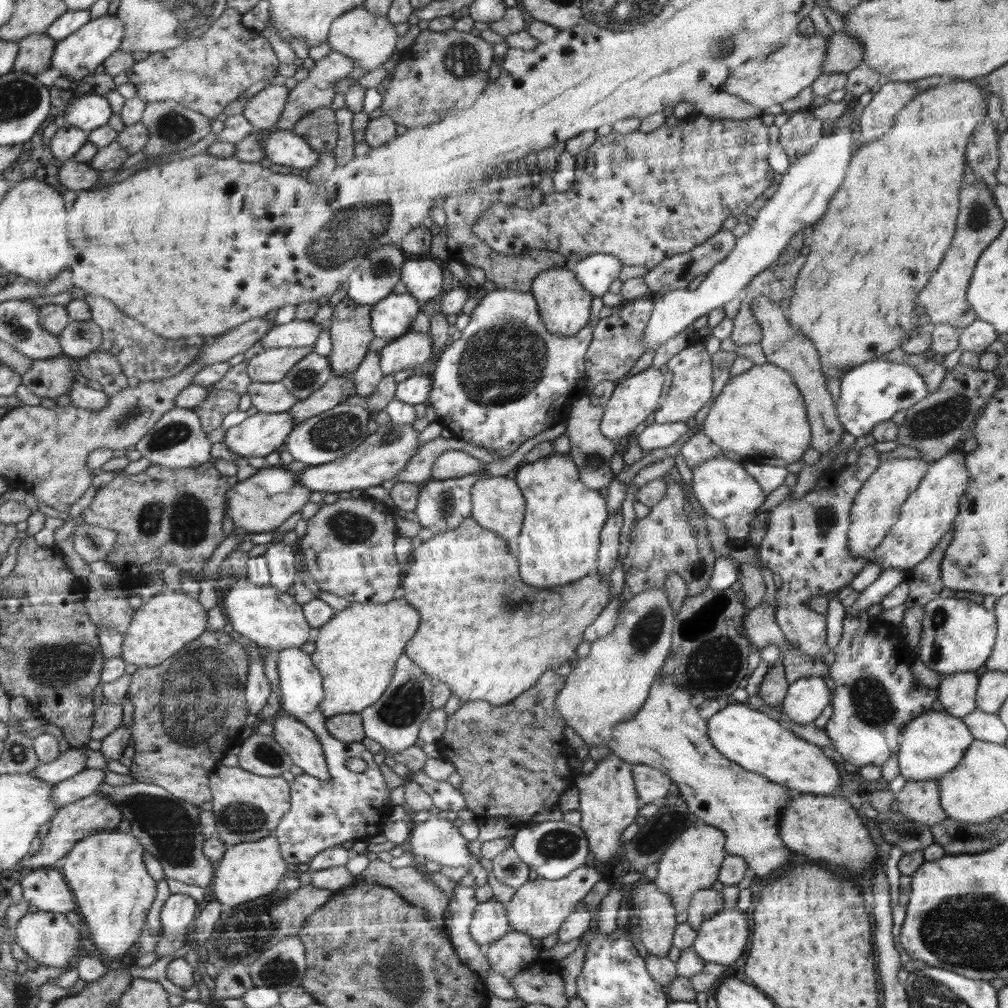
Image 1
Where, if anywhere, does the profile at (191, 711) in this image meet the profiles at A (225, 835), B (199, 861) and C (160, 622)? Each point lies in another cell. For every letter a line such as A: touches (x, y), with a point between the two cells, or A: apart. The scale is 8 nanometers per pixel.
A: touches (208, 783)
B: touches (167, 791)
C: touches (170, 656)

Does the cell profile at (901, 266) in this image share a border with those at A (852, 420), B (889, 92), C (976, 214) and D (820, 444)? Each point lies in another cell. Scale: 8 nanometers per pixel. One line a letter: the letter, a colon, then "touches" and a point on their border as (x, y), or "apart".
A: touches (859, 365)
B: touches (892, 119)
C: touches (947, 247)
D: touches (803, 334)

